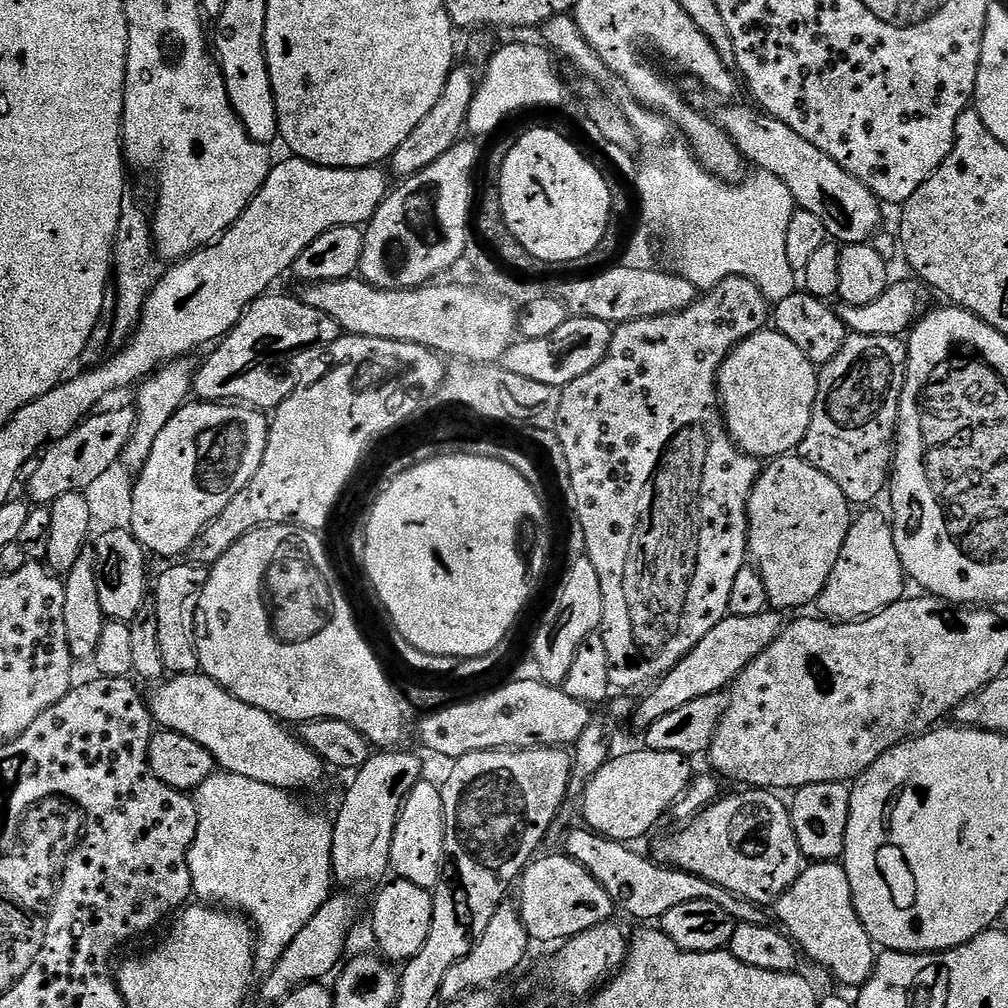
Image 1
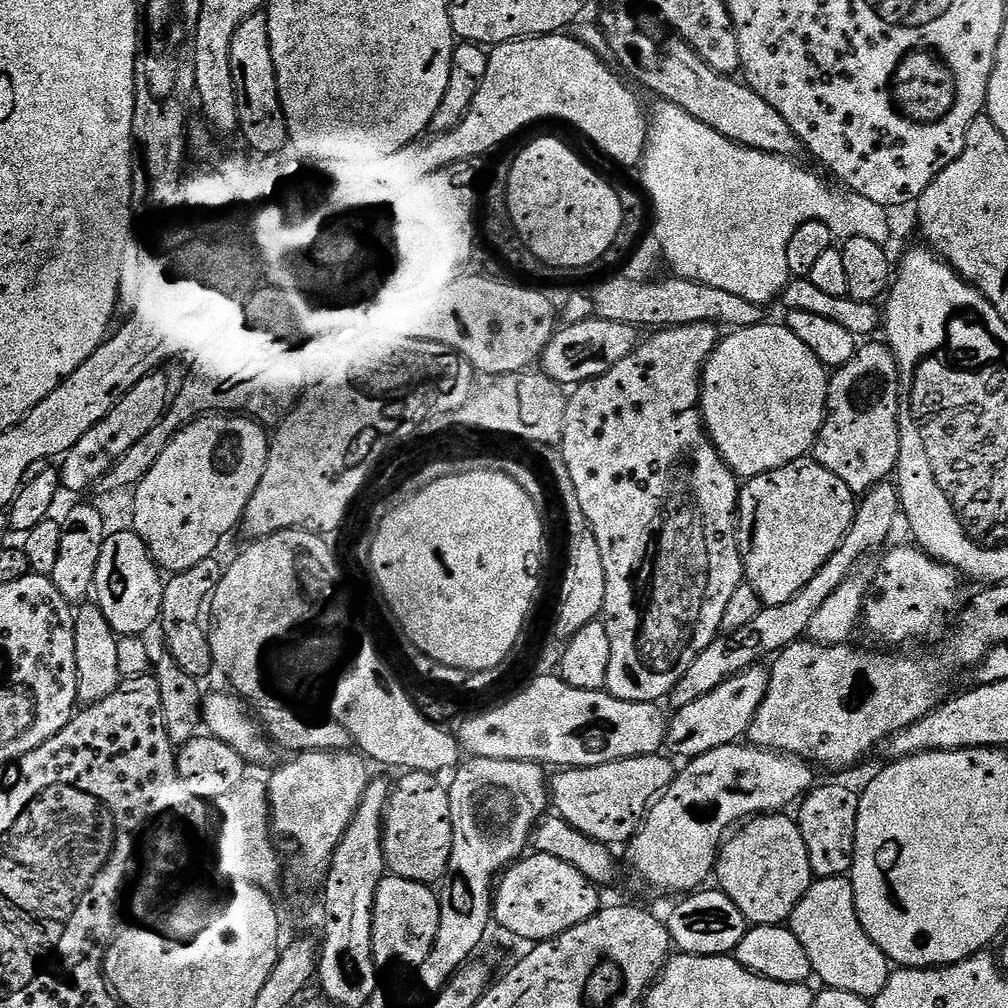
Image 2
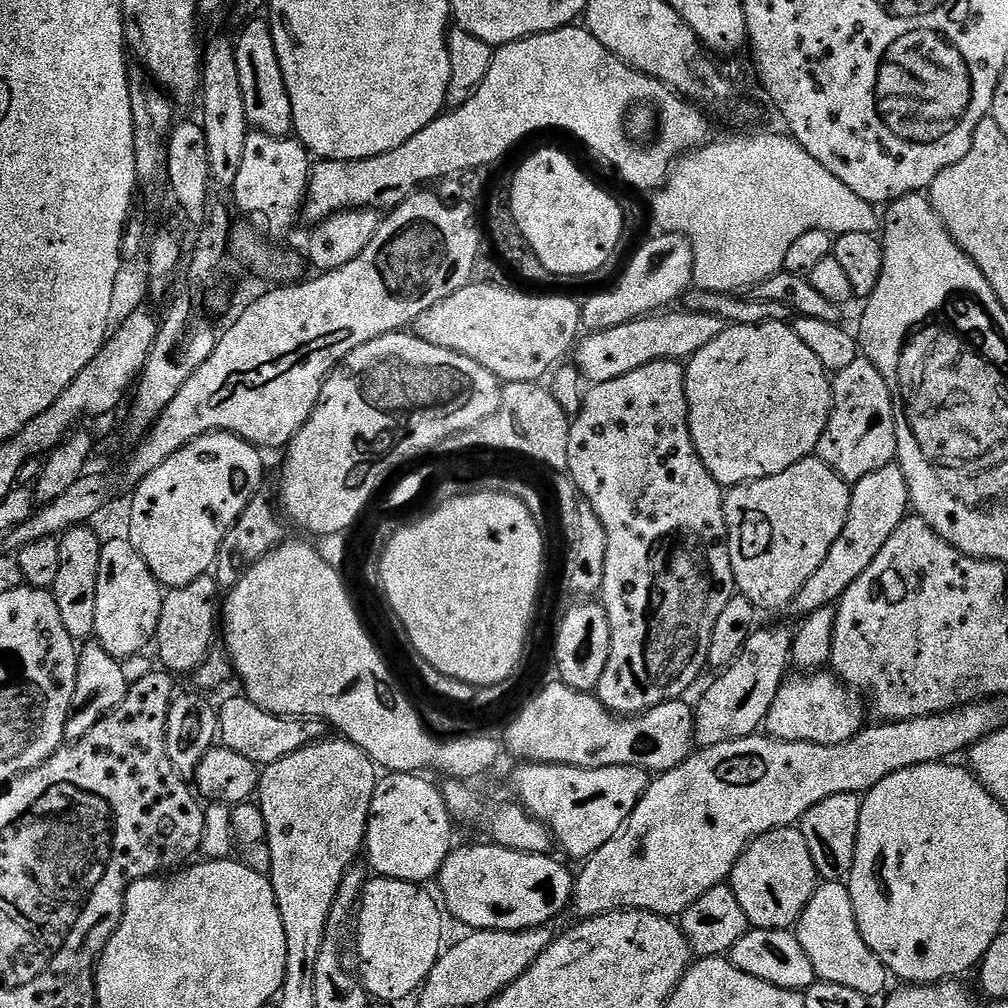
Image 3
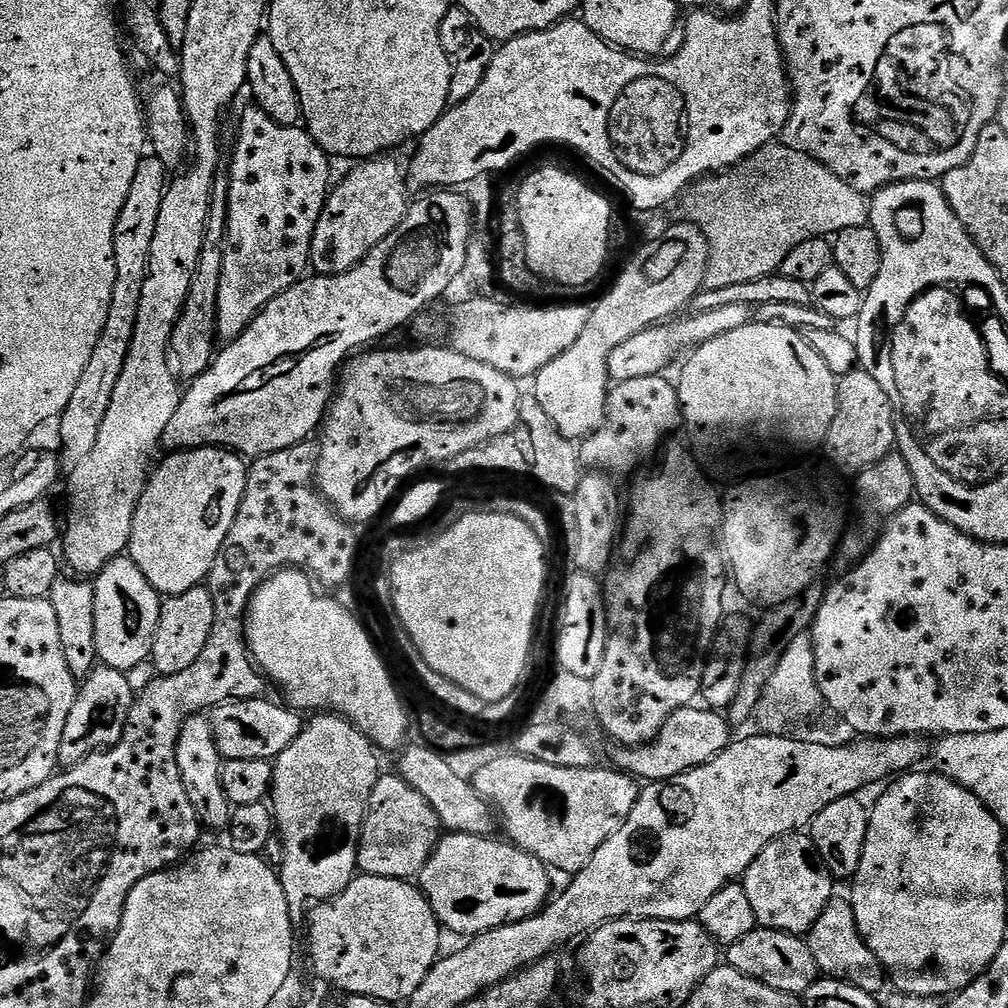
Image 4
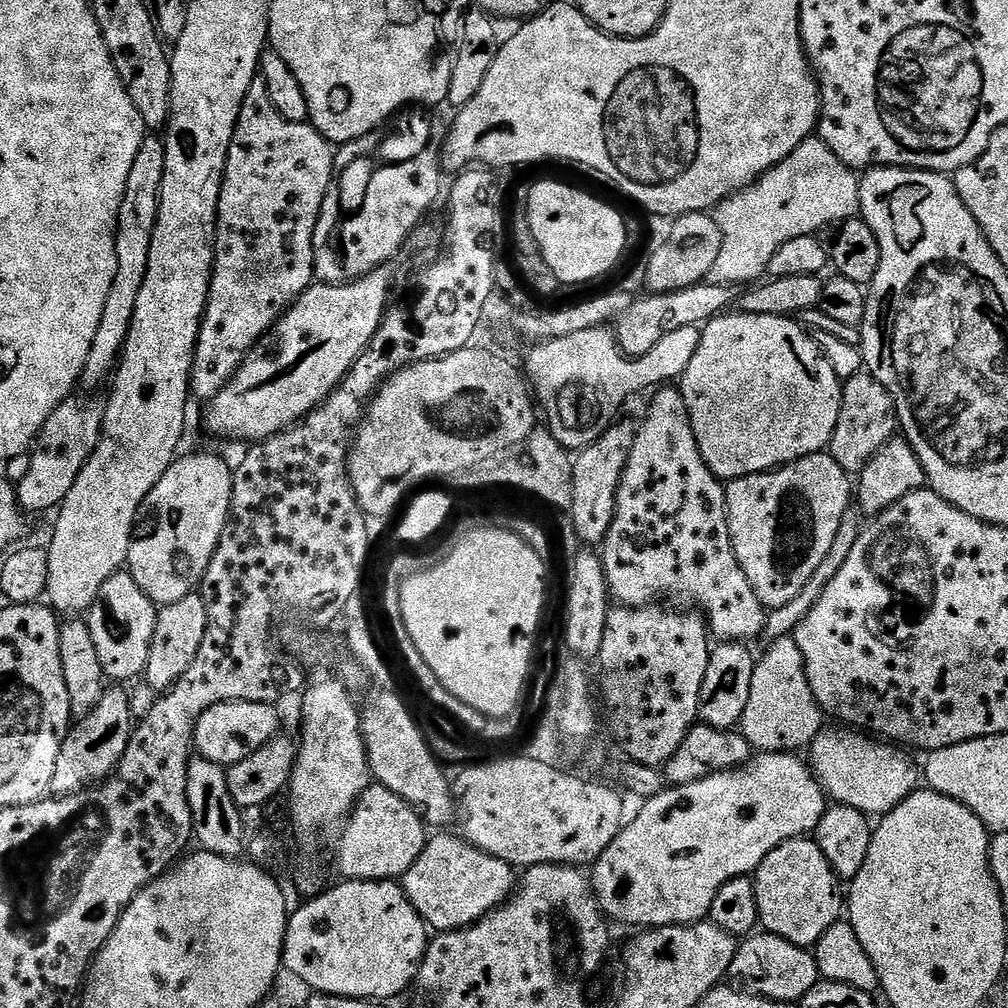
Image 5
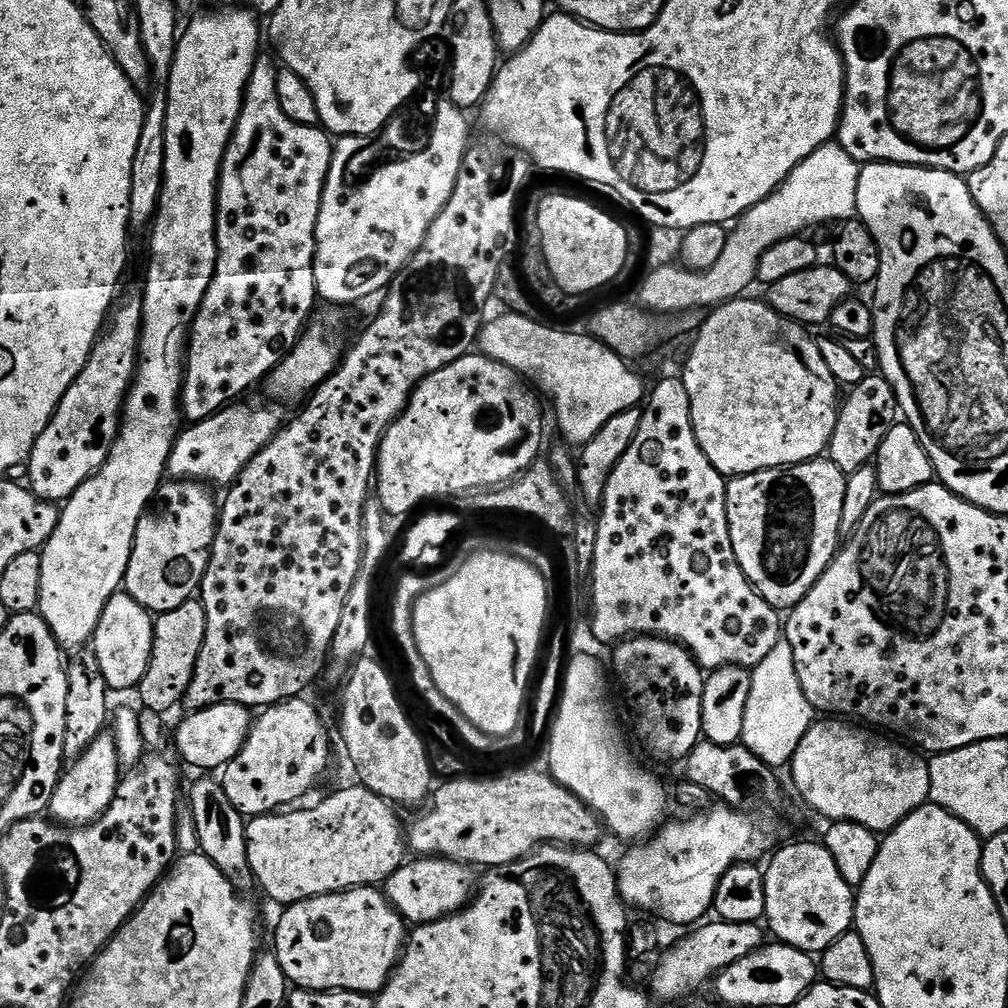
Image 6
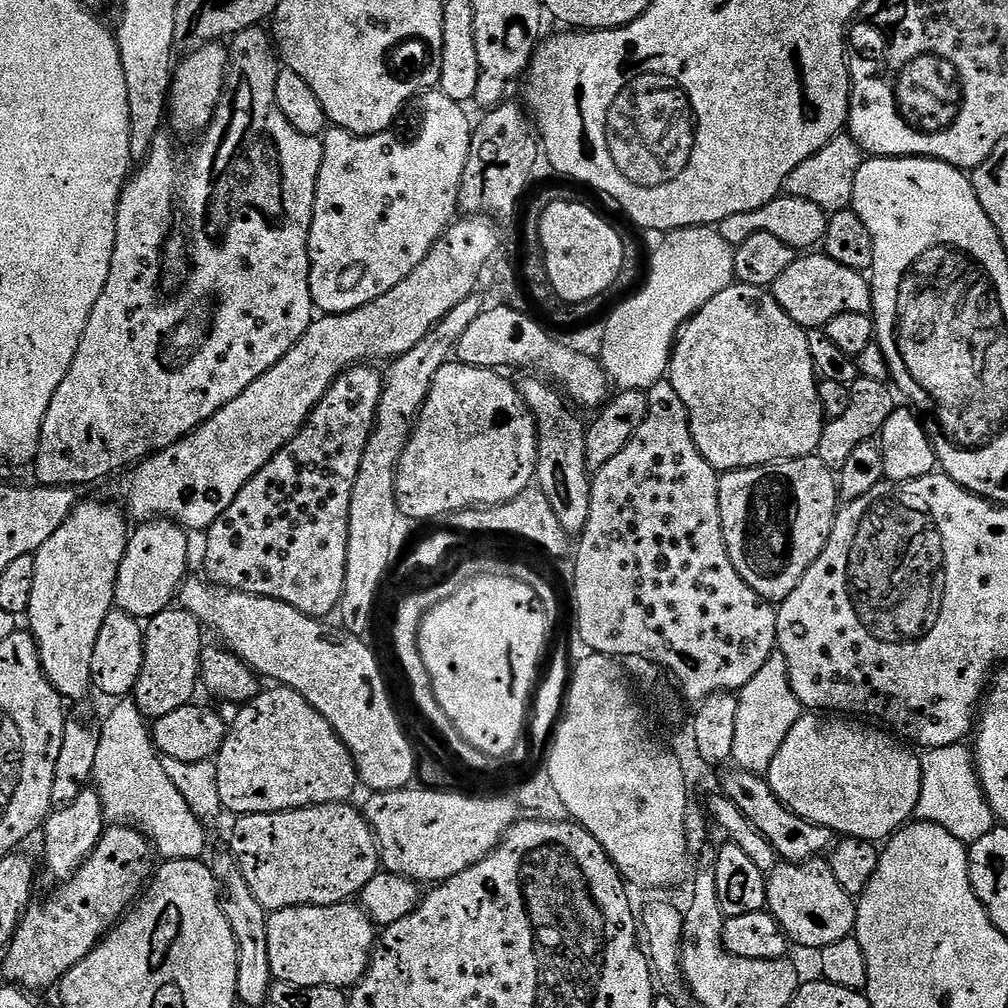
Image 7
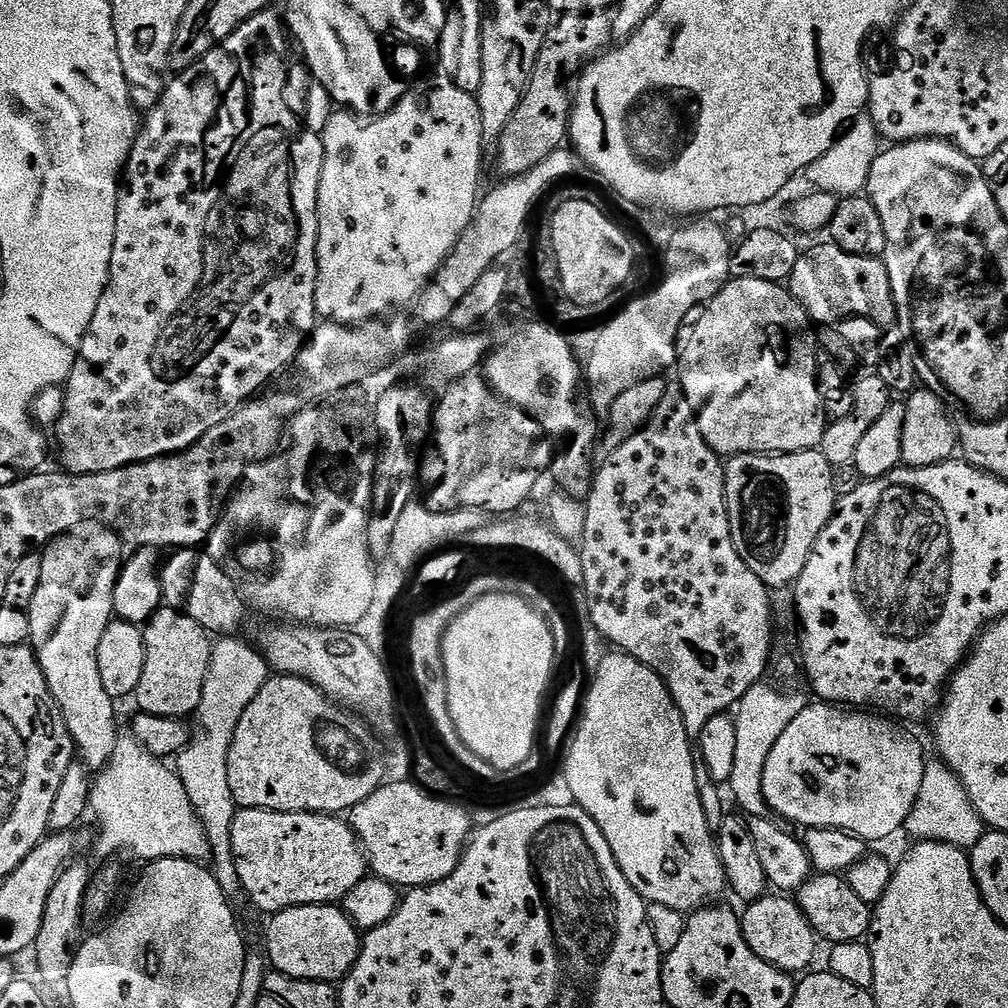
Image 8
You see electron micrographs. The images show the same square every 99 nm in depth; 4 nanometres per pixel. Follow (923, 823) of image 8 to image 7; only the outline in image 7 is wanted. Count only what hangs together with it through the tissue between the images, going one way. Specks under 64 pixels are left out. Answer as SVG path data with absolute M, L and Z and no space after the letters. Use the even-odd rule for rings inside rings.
M961 742L931 749L927 756L923 761L924 786L915 815L921 821L949 828L957 838L965 842L975 842L990 834L998 819L991 801L985 795L973 749Z

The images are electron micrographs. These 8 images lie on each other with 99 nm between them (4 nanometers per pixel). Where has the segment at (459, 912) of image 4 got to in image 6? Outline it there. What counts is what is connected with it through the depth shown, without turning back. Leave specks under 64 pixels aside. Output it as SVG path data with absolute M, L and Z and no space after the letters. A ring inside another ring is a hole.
M438 856L427 858L416 858L416 861L406 862L397 870L388 881L386 881L386 895L388 901L392 903L396 913L405 922L412 926L429 924L435 920L441 920L447 916L453 916L473 899L474 889L478 880L472 877L473 869L467 864L459 864L457 860L445 860Z

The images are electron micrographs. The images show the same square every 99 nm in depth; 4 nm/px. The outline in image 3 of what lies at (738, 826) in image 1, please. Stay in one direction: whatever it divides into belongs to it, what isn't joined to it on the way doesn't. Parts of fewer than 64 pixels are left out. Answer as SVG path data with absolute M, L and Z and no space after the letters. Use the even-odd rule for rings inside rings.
M799 827L776 828L760 836L749 844L748 849L741 854L730 877L732 893L738 898L742 910L746 914L752 928L782 928L791 929L799 924L808 903L818 887L818 873L814 866L814 858L810 858L810 846L806 846L806 838Z

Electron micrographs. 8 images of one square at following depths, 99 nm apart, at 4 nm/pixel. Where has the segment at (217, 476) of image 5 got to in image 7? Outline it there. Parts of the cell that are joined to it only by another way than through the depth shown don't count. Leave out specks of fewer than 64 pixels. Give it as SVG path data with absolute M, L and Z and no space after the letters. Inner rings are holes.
M171 518L149 520L137 528L140 529L131 533L124 560L120 563L114 604L119 611L129 612L131 616L151 618L173 607L180 589L184 587L189 575L189 533Z

